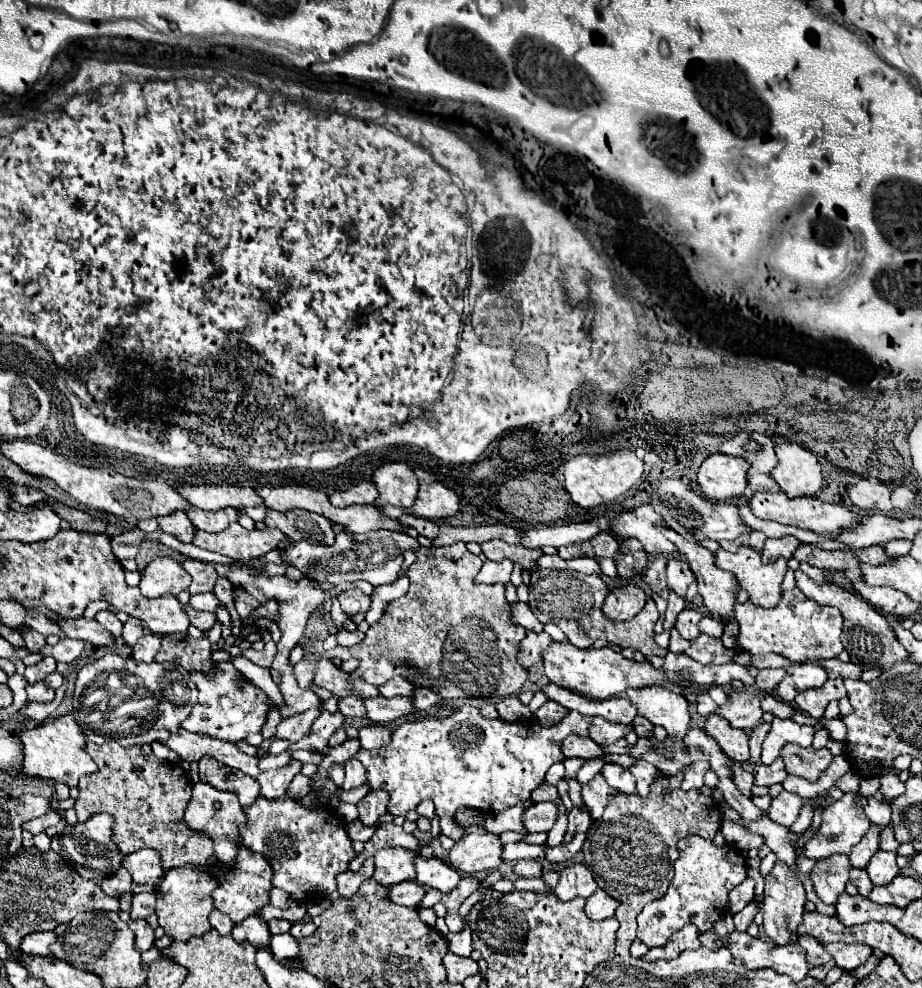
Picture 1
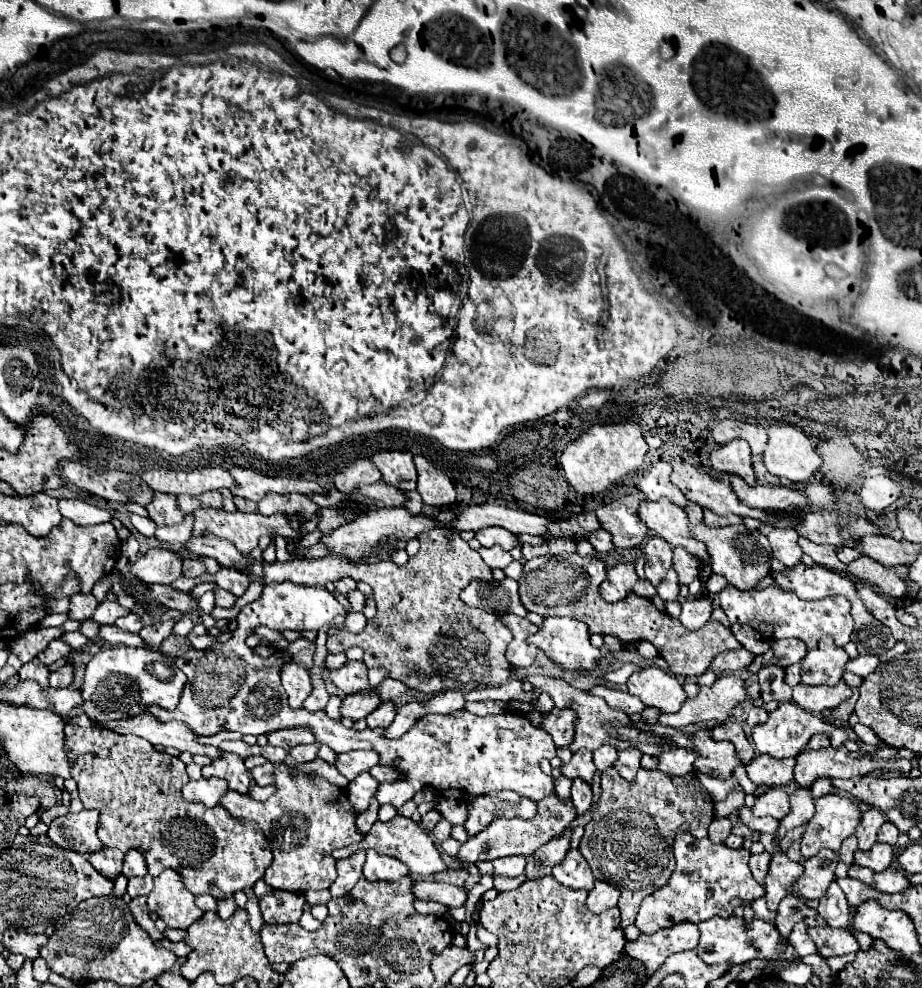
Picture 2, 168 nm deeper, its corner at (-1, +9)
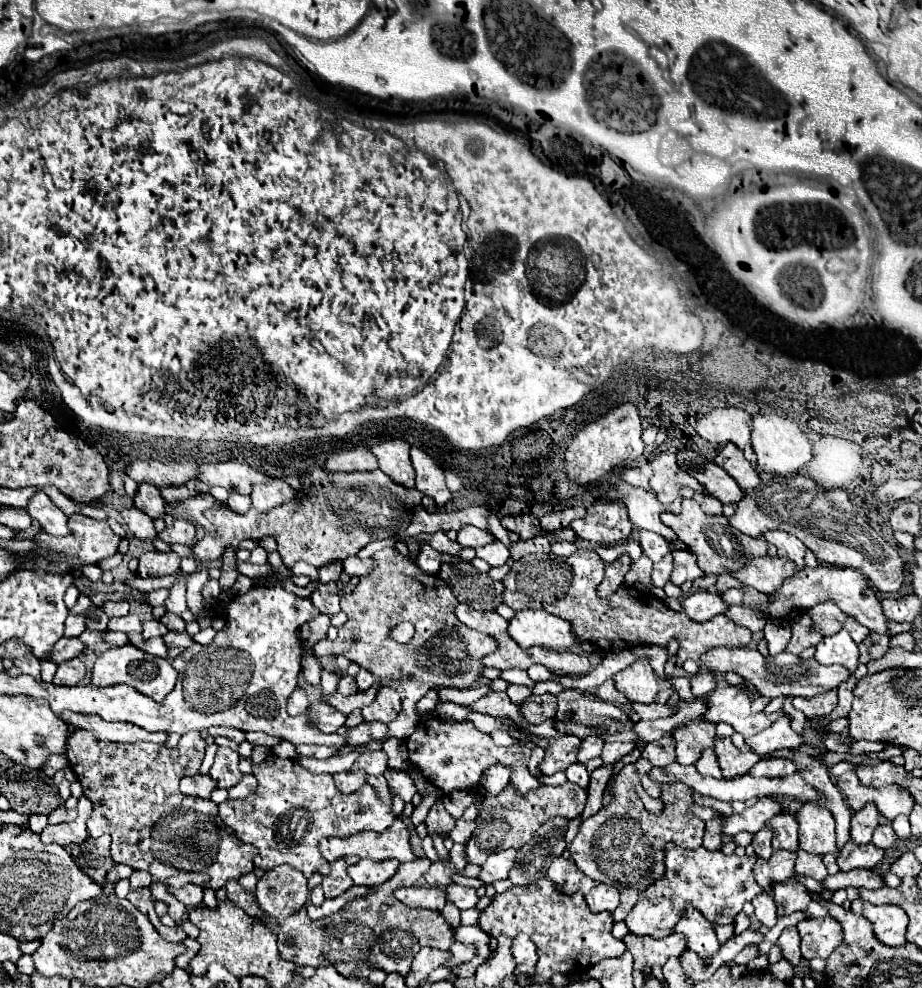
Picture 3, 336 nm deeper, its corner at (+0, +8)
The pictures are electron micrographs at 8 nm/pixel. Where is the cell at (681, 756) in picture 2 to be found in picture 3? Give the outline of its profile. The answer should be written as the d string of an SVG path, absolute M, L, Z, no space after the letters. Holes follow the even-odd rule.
M662 736L656 742L650 742L642 748L642 758L650 760L652 766L668 766L670 762L676 762L676 746L672 736Z

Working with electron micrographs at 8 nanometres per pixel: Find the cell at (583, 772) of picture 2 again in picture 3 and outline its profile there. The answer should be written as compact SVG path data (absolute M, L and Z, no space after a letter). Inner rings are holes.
M562 734L554 740L548 738L548 748L544 752L544 760L538 764L538 770L544 776L552 776L558 770L566 770L566 766L576 762L576 750L580 746L580 738Z

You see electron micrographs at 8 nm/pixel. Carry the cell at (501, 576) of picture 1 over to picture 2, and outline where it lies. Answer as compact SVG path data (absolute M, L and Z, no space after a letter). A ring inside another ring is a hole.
M481 547L479 555L483 557L485 565L489 565L491 569L505 569L513 561L513 557L507 551L499 549L499 547L489 547L489 549Z

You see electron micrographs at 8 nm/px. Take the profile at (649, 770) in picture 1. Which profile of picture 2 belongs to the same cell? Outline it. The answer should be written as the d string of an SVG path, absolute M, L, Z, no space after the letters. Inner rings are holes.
M631 747L631 749L625 749L625 751L619 751L619 759L615 763L615 769L619 771L619 775L627 781L633 781L637 771L639 771L639 759L641 759L643 753L639 753L639 749Z

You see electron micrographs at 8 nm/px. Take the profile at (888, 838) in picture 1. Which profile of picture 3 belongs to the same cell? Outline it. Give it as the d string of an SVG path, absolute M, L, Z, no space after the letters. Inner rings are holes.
M880 824L880 826L874 830L872 844L874 844L876 848L886 850L886 848L890 848L890 846L894 844L894 840L896 840L896 834L894 834L894 830L892 830L890 824Z

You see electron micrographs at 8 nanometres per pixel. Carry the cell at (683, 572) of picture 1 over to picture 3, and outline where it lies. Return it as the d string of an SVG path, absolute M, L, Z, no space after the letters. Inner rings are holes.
M674 550L672 554L674 554L674 570L670 576L672 584L680 586L686 580L696 580L696 578L704 576L704 572L694 562L694 558L690 558L688 550Z

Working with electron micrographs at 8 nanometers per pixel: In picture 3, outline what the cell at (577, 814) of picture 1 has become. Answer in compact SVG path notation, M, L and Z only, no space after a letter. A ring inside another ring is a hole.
M574 762L574 764L572 764L568 770L566 770L566 776L568 776L568 780L570 780L570 782L576 782L578 786L582 786L582 788L588 788L590 774L586 772L584 764L580 764L580 762Z

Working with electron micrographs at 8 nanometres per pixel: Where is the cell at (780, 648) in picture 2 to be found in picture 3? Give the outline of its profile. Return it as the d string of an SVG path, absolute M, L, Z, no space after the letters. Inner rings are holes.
M804 610L790 614L788 620L792 626L792 640L788 642L786 652L792 652L798 656L802 650L816 646L822 640L822 634L818 634L818 630L812 628L812 624L810 624L812 620L808 618L808 614L804 614Z

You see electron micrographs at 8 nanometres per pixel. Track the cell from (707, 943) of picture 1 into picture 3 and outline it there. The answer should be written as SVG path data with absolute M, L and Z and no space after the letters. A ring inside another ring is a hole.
M692 906L684 908L684 916L678 920L672 932L682 934L686 938L686 948L696 952L700 958L708 958L720 948L720 940L716 938L712 924Z

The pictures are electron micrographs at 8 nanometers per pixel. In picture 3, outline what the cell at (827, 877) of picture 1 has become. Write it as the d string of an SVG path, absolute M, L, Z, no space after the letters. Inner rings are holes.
M778 882L772 890L778 916L790 916L798 910L806 910L810 904L808 890L798 882Z

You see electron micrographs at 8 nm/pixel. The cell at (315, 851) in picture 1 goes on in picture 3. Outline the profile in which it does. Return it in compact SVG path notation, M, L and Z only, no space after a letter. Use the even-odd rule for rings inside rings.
M270 754L264 762L252 766L258 778L254 794L240 800L226 800L220 804L220 818L244 844L258 848L254 866L270 870L288 864L310 878L316 870L328 874L328 862L318 852L318 842L330 836L348 836L360 830L386 830L394 822L390 806L386 806L378 792L364 784L354 794L342 794L330 774L312 774L296 760L284 760Z

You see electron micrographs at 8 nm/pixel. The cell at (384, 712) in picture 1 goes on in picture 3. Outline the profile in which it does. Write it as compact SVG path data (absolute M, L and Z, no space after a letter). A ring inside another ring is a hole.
M312 702L308 706L308 722L316 726L320 732L336 732L340 726L344 726L344 720L344 714L340 714L324 702Z

